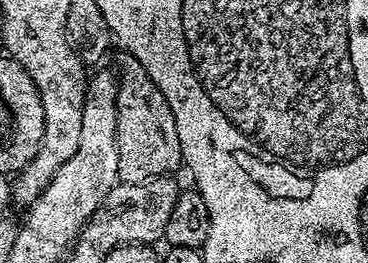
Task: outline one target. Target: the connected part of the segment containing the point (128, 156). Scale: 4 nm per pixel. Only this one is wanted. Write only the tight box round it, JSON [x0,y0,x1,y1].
[117,53,183,184]

